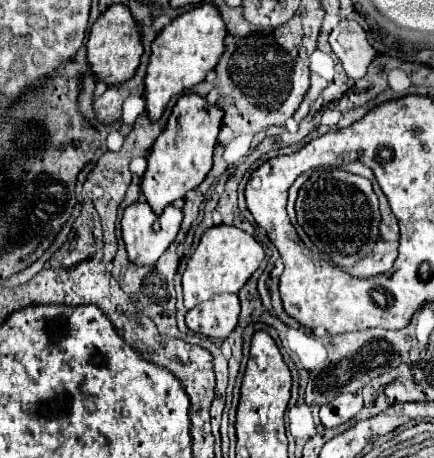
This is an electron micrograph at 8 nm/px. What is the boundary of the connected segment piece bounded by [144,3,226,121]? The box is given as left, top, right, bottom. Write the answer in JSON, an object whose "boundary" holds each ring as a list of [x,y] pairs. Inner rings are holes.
{"boundary":[[[210,3],[182,13],[156,35],[144,77],[144,101],[150,121],[160,119],[164,107],[174,95],[182,95],[204,81],[206,73],[216,67],[220,53],[224,53],[224,37],[224,21],[220,21],[220,13],[216,13],[216,7]]]}

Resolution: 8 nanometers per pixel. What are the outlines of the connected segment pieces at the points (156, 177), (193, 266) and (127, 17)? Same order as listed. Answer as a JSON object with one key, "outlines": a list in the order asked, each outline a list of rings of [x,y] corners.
{"outlines":[[[[186,93],[176,101],[166,129],[150,149],[148,167],[140,183],[140,191],[156,217],[160,217],[168,203],[182,199],[188,191],[196,189],[212,169],[212,151],[222,127],[222,115],[222,109],[208,105],[206,99],[196,93]]],[[[230,225],[210,227],[200,237],[200,243],[192,253],[192,257],[188,259],[186,271],[182,275],[184,307],[192,309],[196,305],[196,299],[208,299],[210,295],[238,293],[242,285],[250,279],[250,275],[260,267],[262,259],[264,259],[264,249],[252,235]]],[[[120,3],[112,5],[98,17],[98,21],[90,27],[90,37],[88,37],[86,49],[88,49],[86,61],[98,81],[104,81],[106,85],[112,87],[112,85],[128,81],[134,75],[136,67],[140,65],[140,57],[142,57],[144,49],[140,43],[140,33],[138,33],[136,21],[126,5],[120,5]]]]}

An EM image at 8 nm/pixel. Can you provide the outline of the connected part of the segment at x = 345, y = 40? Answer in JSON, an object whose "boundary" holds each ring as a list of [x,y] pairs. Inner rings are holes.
{"boundary":[[[342,19],[328,35],[328,43],[350,79],[364,77],[370,61],[376,57],[374,47],[368,43],[364,29],[356,21]]]}

